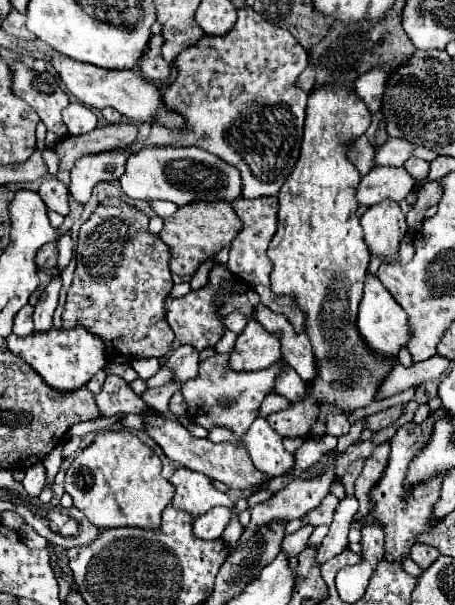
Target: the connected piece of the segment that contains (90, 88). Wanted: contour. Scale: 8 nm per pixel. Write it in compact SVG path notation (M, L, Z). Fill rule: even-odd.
M51 53L51 63L55 67L55 71L59 73L61 81L67 85L67 89L87 107L91 109L105 109L105 107L113 107L117 109L123 117L135 121L135 123L159 123L167 129L173 131L181 131L185 121L183 117L179 117L177 113L169 111L167 105L161 101L161 95L157 91L157 87L149 81L145 81L137 71L107 71L107 69L99 69L95 65L89 63L81 63L75 61L71 57L63 57L61 53Z

